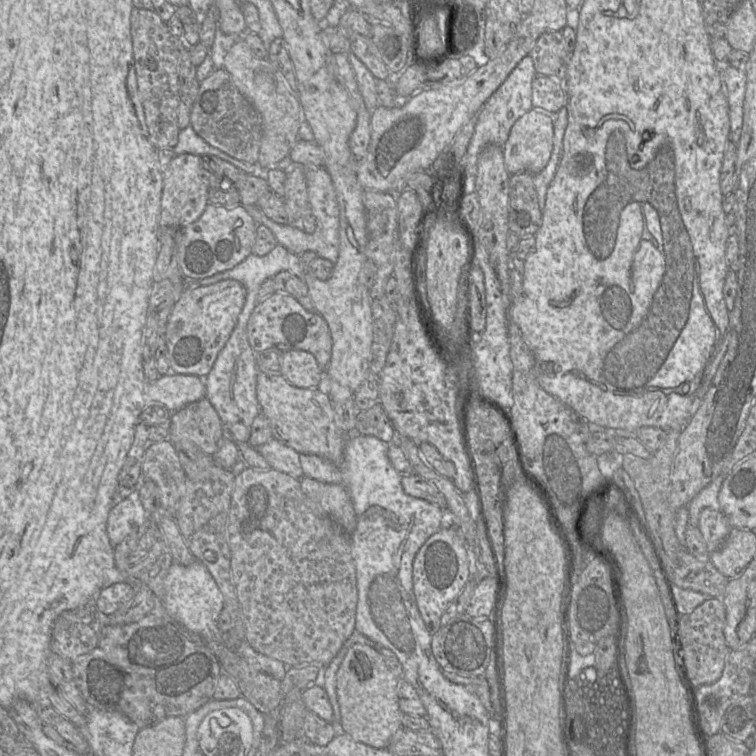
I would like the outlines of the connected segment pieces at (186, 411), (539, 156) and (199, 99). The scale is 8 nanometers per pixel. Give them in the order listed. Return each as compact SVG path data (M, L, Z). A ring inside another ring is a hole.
M204 397L172 413L169 441L179 451L202 451L214 455L222 441L223 424L210 401Z
M533 108L512 126L503 147L505 166L510 174L530 173L536 175L548 164L553 150L554 120Z
M216 69L200 82L190 111L190 126L209 145L232 158L248 164L258 163L262 139L261 116L233 85L225 70Z

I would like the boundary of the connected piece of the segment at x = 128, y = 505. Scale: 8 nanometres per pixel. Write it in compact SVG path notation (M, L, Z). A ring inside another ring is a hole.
M138 491L113 505L107 519L107 535L112 546L121 543L131 532L143 529L149 519L139 499Z

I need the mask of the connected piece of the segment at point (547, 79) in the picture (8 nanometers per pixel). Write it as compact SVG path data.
M537 75L532 82L533 108L542 108L557 113L567 104L563 81L550 76Z

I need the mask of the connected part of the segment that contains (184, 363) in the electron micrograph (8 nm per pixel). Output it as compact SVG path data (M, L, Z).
M237 280L185 287L165 325L164 340L171 373L207 376L228 341L245 301L246 288Z

